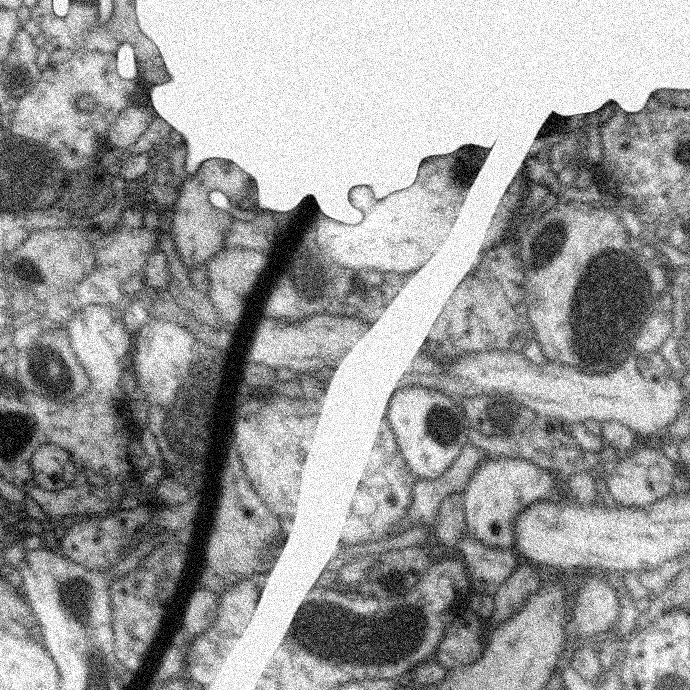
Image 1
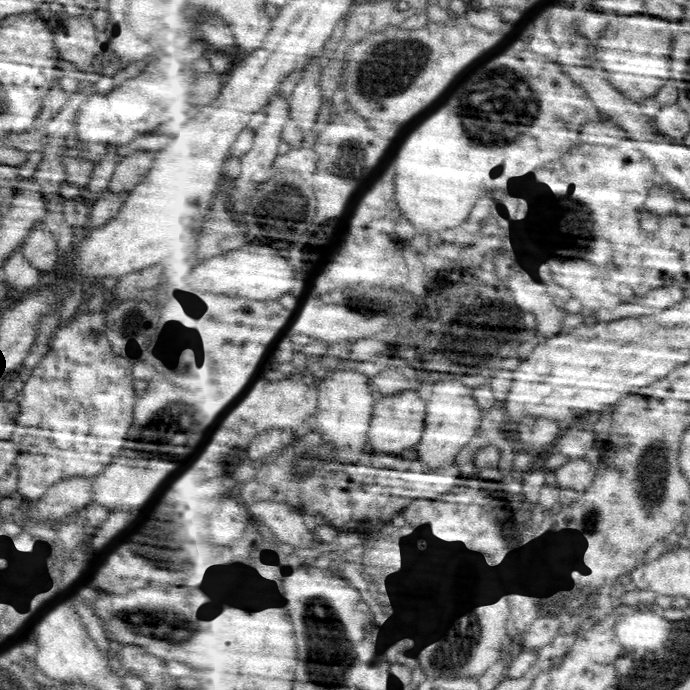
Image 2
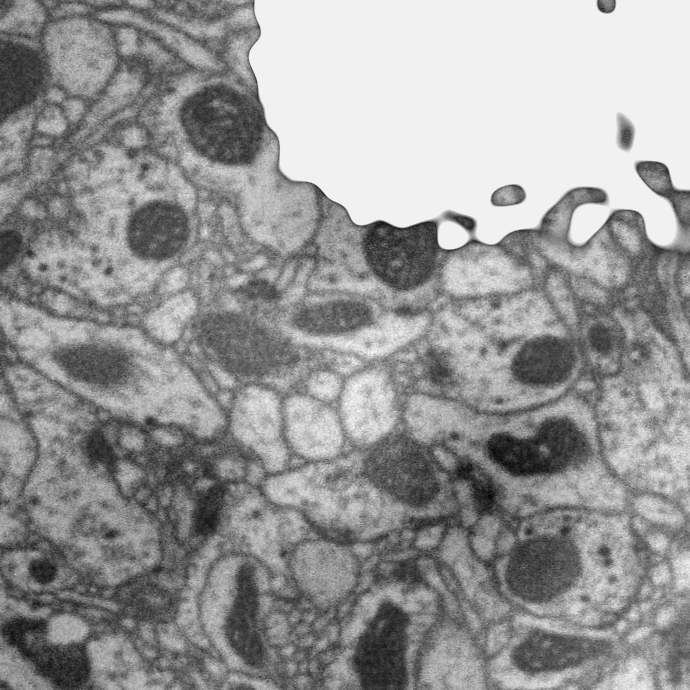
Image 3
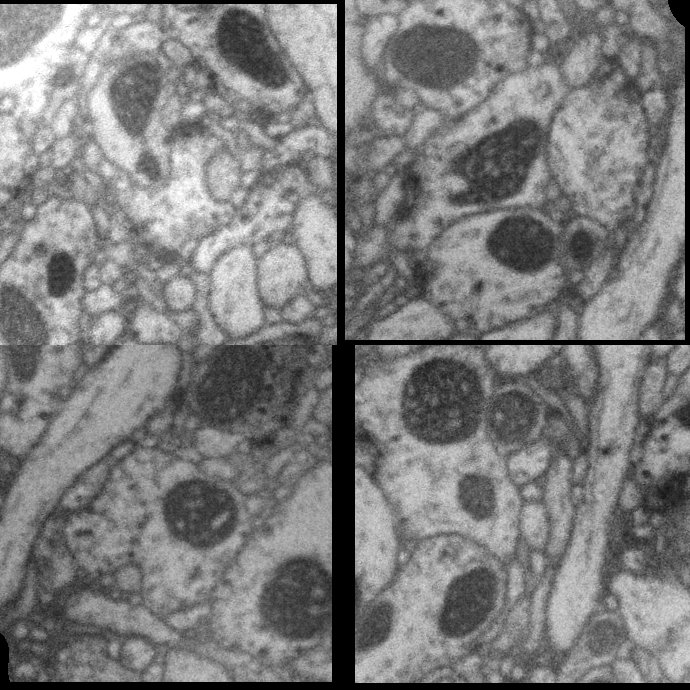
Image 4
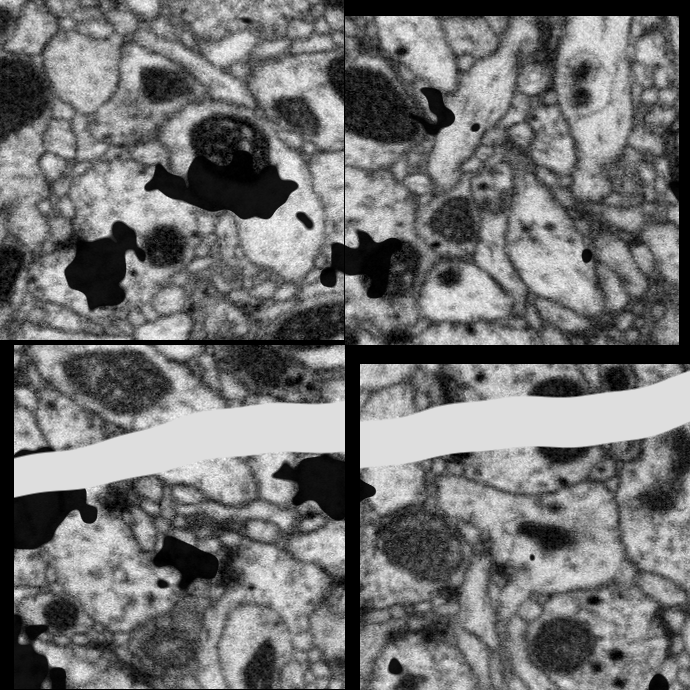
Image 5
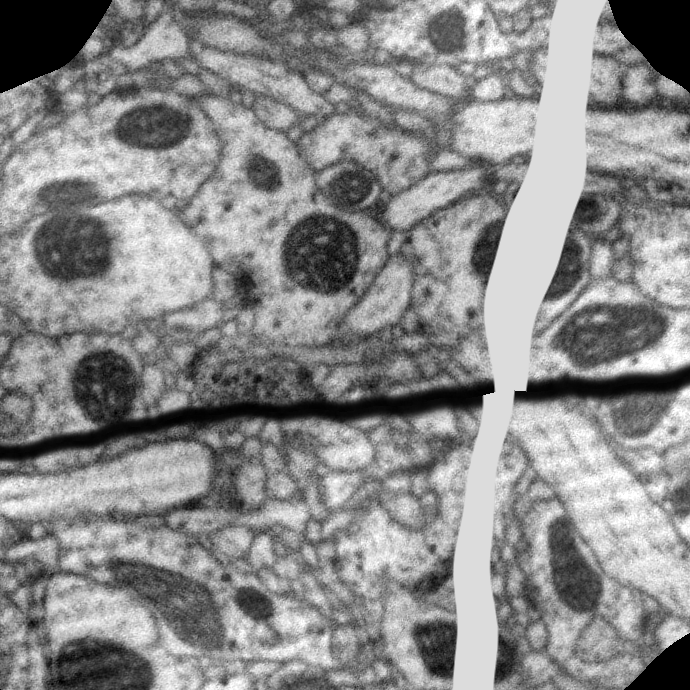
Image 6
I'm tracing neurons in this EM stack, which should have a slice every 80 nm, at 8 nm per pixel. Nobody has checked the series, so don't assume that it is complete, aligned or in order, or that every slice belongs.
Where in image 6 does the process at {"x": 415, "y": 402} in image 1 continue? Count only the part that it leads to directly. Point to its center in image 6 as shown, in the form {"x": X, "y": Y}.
{"x": 406, "y": 209}

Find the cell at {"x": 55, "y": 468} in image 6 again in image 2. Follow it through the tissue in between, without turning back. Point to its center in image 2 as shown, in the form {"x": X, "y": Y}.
{"x": 655, "y": 301}

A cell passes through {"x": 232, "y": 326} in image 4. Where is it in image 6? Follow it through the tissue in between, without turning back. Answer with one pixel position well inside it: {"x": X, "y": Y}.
{"x": 334, "y": 444}

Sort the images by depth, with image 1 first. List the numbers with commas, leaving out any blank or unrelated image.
1, 5, 3, 2, 4, 6

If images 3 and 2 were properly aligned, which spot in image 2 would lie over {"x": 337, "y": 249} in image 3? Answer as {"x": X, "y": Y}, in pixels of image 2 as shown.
{"x": 372, "y": 231}

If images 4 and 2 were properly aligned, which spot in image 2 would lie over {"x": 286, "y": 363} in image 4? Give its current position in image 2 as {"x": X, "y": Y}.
{"x": 422, "y": 328}

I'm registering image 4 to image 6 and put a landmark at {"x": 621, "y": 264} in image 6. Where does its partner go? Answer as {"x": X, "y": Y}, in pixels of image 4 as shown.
{"x": 559, "y": 190}

